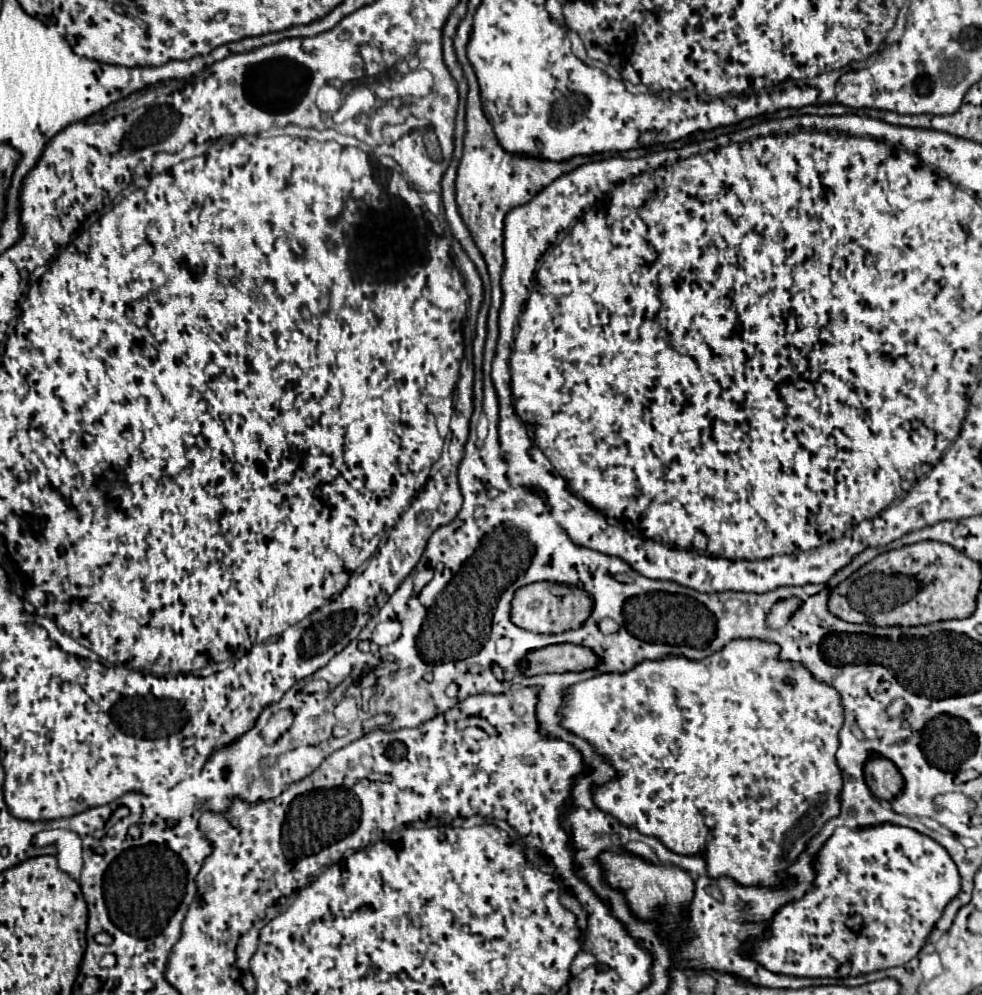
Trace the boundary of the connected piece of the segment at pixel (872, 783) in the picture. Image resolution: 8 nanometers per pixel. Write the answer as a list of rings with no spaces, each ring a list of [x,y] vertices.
[[[871,754],[863,766],[863,774],[871,792],[883,800],[893,800],[903,790],[903,778],[897,766],[887,758],[879,758],[879,754]]]

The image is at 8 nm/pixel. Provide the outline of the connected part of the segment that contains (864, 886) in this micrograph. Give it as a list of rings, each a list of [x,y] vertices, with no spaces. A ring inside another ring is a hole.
[[[889,822],[865,828],[835,828],[831,838],[815,854],[813,868],[815,880],[811,890],[803,898],[781,906],[775,918],[771,918],[771,926],[763,932],[763,938],[751,938],[751,942],[743,944],[743,954],[755,958],[755,962],[773,974],[827,978],[837,974],[837,966],[851,964],[851,976],[863,976],[875,970],[903,966],[919,954],[943,908],[959,894],[961,886],[957,866],[939,842],[913,828]],[[851,914],[863,916],[859,932],[851,932],[845,926],[845,918]]]

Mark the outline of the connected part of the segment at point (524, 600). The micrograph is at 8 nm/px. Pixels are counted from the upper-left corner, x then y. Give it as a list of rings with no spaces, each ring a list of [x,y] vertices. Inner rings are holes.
[[[535,582],[519,588],[515,592],[515,598],[511,602],[511,620],[529,632],[541,632],[541,634],[559,634],[565,630],[579,628],[593,610],[593,598],[575,586],[561,586],[553,582]],[[533,602],[539,602],[539,606],[533,606]]]

